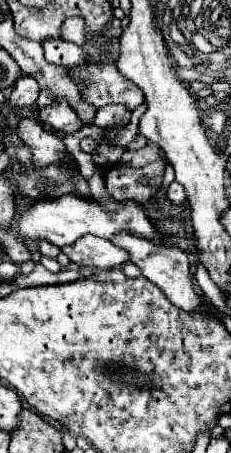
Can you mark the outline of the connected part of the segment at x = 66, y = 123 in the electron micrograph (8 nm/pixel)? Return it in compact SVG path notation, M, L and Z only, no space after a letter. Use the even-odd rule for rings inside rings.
M59 101L59 103L53 103L51 107L39 109L39 121L51 125L53 129L63 129L65 133L73 133L85 125L77 117L77 113L69 107L67 101Z

